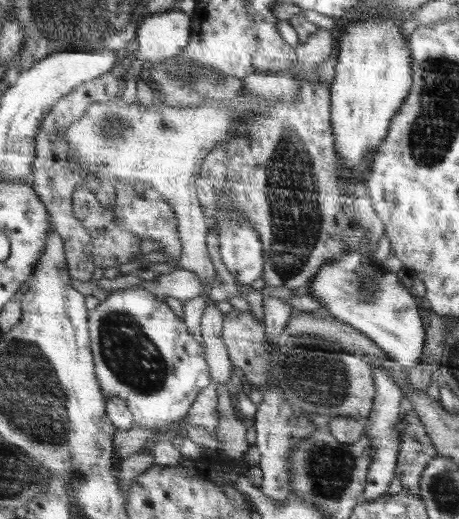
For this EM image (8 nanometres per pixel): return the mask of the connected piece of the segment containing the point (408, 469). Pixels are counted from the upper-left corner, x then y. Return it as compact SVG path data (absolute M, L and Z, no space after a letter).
M409 413L405 415L405 421L407 421L407 429L399 439L401 443L397 453L395 479L401 483L403 493L411 497L419 497L419 479L423 475L423 469L437 455L437 451L433 449L433 443L427 437L417 415Z

